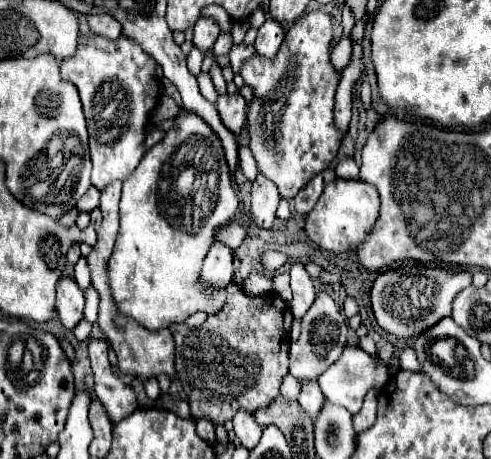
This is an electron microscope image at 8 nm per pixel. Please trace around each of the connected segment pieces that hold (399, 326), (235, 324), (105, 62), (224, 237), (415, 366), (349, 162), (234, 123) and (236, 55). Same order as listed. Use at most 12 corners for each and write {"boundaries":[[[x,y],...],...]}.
{"boundaries":[[[400,267],[372,285],[376,323],[412,339],[450,315],[472,273]],[[234,281],[196,329],[168,327],[192,417],[270,405],[290,305]],[[126,37],[60,63],[84,105],[92,185],[128,179],[160,97]],[[238,221],[218,231],[216,239],[234,249],[244,239]],[[410,347],[400,351],[400,367],[420,371],[420,363]],[[354,159],[338,163],[338,177],[358,179],[358,165]],[[240,93],[220,95],[216,109],[222,123],[240,135],[246,101]],[[234,45],[230,51],[230,61],[234,73],[246,59],[254,55],[252,47]]]}

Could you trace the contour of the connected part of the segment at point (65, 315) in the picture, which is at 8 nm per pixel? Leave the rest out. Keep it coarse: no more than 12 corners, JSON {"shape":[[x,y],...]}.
{"shape":[[72,277],[56,287],[58,317],[66,329],[82,319],[84,291]]}

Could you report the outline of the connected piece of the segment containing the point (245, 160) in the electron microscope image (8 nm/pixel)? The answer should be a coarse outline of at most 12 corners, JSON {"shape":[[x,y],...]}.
{"shape":[[238,144],[239,166],[251,182],[258,174],[248,146]]}

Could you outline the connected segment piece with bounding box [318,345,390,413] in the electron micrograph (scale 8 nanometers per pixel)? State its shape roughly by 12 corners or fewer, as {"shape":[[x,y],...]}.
{"shape":[[346,345],[320,377],[330,403],[360,411],[370,389],[390,379],[388,365]]}

